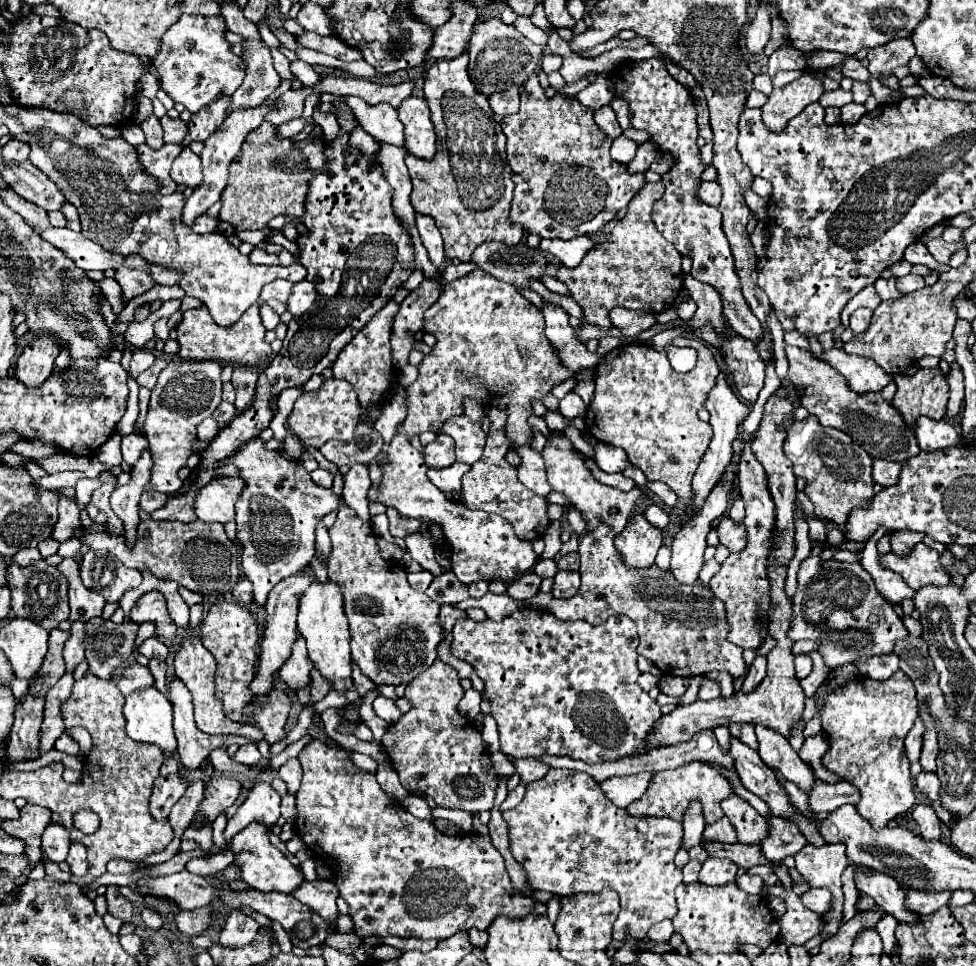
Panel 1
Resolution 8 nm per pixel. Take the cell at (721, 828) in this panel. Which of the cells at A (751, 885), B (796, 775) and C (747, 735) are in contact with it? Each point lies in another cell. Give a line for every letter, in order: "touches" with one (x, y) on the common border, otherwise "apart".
A: apart
B: apart
C: apart

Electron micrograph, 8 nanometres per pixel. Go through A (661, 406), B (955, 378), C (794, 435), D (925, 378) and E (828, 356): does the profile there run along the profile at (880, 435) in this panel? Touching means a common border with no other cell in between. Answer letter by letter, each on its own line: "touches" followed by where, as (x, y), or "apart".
A: apart
B: apart
C: touches (845, 432)
D: touches (901, 415)
E: touches (845, 378)

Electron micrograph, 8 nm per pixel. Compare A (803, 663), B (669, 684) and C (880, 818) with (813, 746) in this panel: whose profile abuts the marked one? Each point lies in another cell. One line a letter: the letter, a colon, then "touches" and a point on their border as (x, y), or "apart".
A: apart
B: apart
C: touches (824, 754)

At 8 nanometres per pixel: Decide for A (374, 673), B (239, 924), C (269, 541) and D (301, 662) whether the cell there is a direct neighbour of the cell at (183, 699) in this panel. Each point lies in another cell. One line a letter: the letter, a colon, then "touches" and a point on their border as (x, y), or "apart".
A: apart
B: apart
C: apart
D: apart

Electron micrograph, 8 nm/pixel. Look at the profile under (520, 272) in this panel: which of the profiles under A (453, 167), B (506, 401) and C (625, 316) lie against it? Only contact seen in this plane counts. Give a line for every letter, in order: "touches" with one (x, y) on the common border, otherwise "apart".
A: touches (495, 241)
B: touches (496, 278)
C: apart

